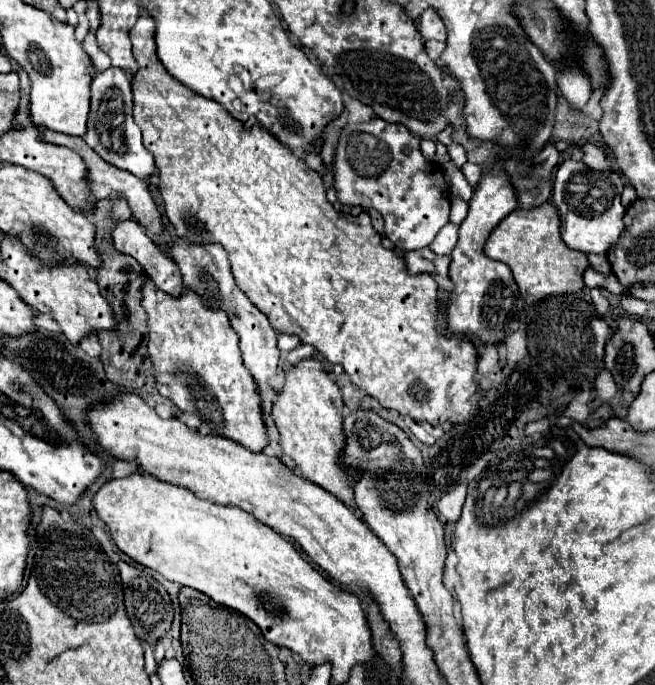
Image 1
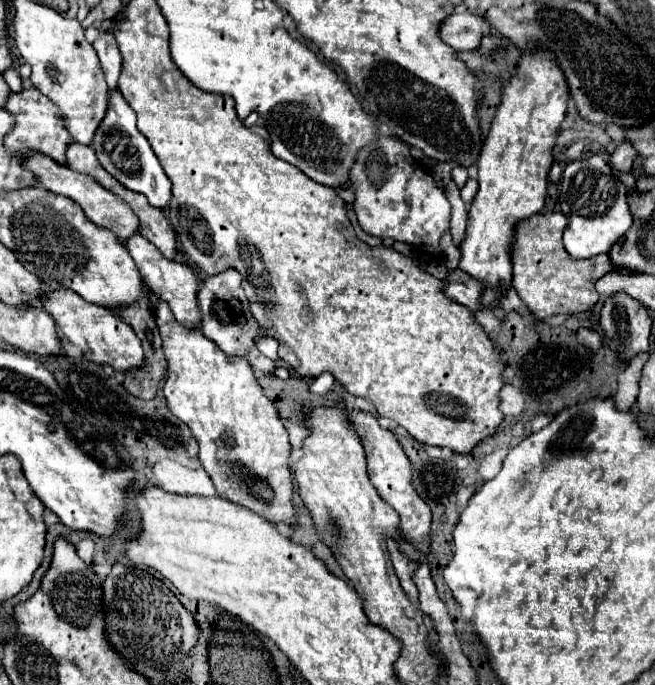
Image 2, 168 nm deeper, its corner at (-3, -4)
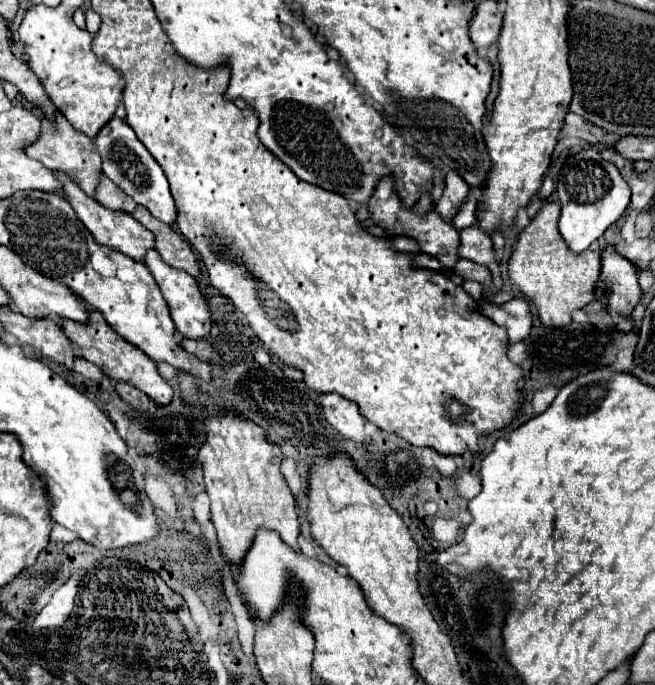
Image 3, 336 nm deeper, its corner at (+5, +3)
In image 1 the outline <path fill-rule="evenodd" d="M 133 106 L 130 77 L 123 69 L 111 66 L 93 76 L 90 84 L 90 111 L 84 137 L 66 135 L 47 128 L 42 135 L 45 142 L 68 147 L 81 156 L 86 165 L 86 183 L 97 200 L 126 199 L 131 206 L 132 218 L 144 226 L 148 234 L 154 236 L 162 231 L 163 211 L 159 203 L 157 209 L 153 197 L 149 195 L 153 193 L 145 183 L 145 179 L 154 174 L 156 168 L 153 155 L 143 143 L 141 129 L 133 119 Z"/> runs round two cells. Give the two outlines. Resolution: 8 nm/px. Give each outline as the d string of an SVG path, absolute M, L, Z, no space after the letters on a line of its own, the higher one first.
M111 66L96 73L90 84L90 111L84 138L102 159L145 180L154 174L156 168L153 155L143 143L141 129L133 119L133 106L132 83L123 69Z
M45 128L42 132L43 140L45 142L53 143L62 147L68 147L69 150L75 151L86 165L86 183L88 183L89 191L94 195L97 200L105 198L122 198L126 199L131 206L132 218L135 218L141 226L146 228L146 232L150 235L158 235L162 231L162 216L163 211L158 203L155 205L153 197L149 193L153 194L150 187L145 180L139 179L139 177L132 175L131 172L120 167L115 167L112 163L108 163L105 159L101 158L101 155L97 154L93 148L89 147L85 142L84 137L76 137L73 135L66 135L65 133L59 133L58 131L52 131Z

